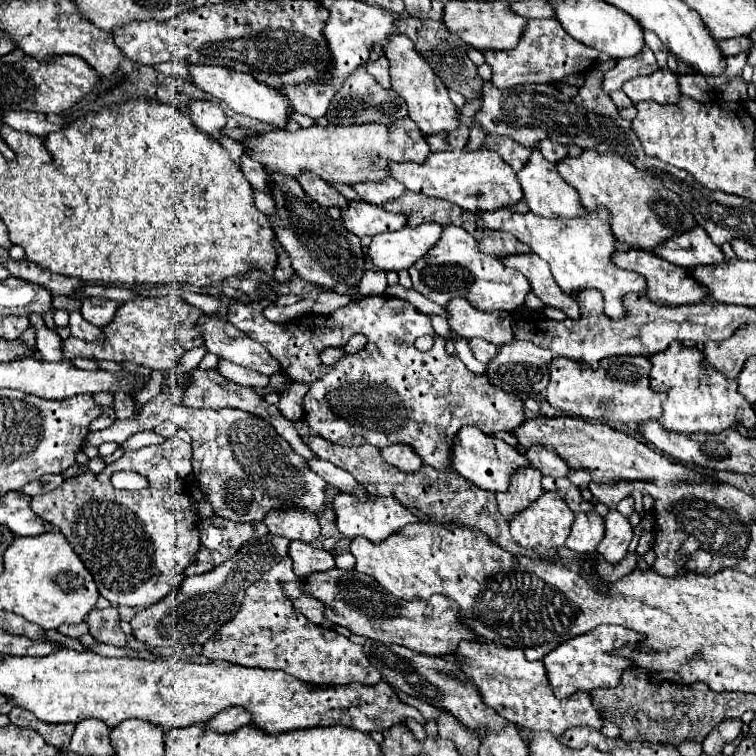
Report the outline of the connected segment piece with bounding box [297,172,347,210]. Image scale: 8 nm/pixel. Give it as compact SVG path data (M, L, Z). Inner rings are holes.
M303 172L303 174L297 178L297 182L299 182L301 188L303 188L319 206L323 206L323 208L335 206L335 208L341 208L341 210L343 210L343 208L347 206L347 198L341 196L341 194L337 192L337 188L333 188L333 186L327 184L325 180L317 178L317 174L313 174L313 172Z

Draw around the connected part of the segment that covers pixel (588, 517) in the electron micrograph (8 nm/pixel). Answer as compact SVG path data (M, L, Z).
M589 512L589 514L575 514L575 522L573 522L573 528L571 528L571 534L565 542L565 548L569 550L577 550L577 554L589 558L601 538L605 536L605 524L603 524L603 518Z

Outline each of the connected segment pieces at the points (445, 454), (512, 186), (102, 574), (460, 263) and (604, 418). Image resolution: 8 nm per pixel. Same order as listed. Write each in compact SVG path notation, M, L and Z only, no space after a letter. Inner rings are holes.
M383 294L383 296L367 296L367 298L363 298L361 302L351 302L351 304L347 304L345 308L339 308L337 312L333 312L333 314L329 314L329 316L307 314L307 316L303 316L303 318L299 318L299 320L293 320L293 322L273 324L273 322L269 322L269 320L263 316L263 308L269 306L275 298L277 298L277 296L267 296L265 300L261 300L261 302L257 302L257 304L241 304L241 302L233 302L233 304L229 306L227 320L233 322L233 326L237 326L239 330L243 330L245 334L249 334L249 338L253 338L255 342L261 342L261 344L269 350L269 354L281 362L281 370L283 370L291 380L295 380L295 382L303 382L303 384L309 386L309 392L307 392L305 398L303 398L303 406L305 406L305 422L307 422L307 424L309 424L309 426L311 426L319 436L323 436L325 440L331 440L333 444L341 444L341 446L373 444L373 446L377 446L377 448L385 448L385 446L391 446L391 444L407 444L407 446L411 446L411 448L415 450L415 454L419 454L419 458L423 460L425 466L433 466L435 470L449 470L449 446L453 446L453 434L457 434L457 430L461 430L461 426L477 426L479 430L483 430L485 434L491 436L491 434L495 434L495 432L499 432L499 430L507 430L507 432L511 432L511 430L515 430L517 426L521 426L521 422L525 422L523 402L521 402L521 398L515 396L515 394L509 394L509 392L497 390L497 386L493 386L493 384L489 382L489 378L471 374L471 372L465 368L465 364L463 364L457 356L447 354L447 350L445 350L445 340L443 340L441 336L435 336L435 332L433 332L431 316L419 312L419 310L417 310L413 304L409 304L407 300L393 298L393 296L387 296L387 294ZM357 332L367 336L367 344L365 344L365 348L363 348L361 352L355 352L355 354L343 354L341 360L335 362L333 366L323 366L323 364L321 364L319 354L321 354L325 348L329 348L329 346L333 346L333 348L345 348L349 336L353 336L353 334L357 334ZM425 334L433 334L433 336L435 336L435 344L433 344L431 350L427 350L427 352L419 352L419 350L413 346L413 342L415 342L415 338L425 336Z
M447 150L431 152L423 164L417 162L393 162L391 176L407 186L407 190L435 196L461 206L463 210L497 210L507 204L517 204L525 198L521 194L521 184L517 182L517 172L493 150Z
M173 436L169 440L163 440L161 444L145 446L135 452L125 452L119 460L113 464L107 464L101 474L81 474L77 478L65 480L59 488L47 494L33 496L31 508L35 514L39 514L43 520L53 522L55 528L65 534L73 550L77 550L83 564L89 568L89 572L95 578L97 590L101 596L105 596L113 606L151 606L161 602L165 596L169 596L175 588L181 586L185 580L185 568L193 562L197 550L201 548L199 534L197 534L197 512L191 508L189 496L183 488L183 482L173 474L169 466L169 448L177 448L181 442L179 436ZM117 470L135 470L141 476L149 480L149 486L143 490L117 490L111 486L111 474Z
M445 226L441 240L421 260L417 260L409 268L409 274L413 280L413 288L419 290L425 298L437 302L439 306L447 306L453 298L465 298L473 308L477 308L481 312L495 312L495 310L513 312L525 304L525 296L531 292L529 280L523 274L519 274L513 268L507 268L501 260L497 260L489 254L481 254L481 250L477 250L477 240L459 226Z
M613 356L605 358L599 362L599 368L593 370L587 364L579 364L564 357L557 357L549 366L549 386L547 386L547 402L569 416L581 418L581 420L591 420L591 422L613 422L613 424L635 424L641 426L647 420L659 420L661 418L661 404L665 400L665 394L653 392L649 386L649 358L645 356Z

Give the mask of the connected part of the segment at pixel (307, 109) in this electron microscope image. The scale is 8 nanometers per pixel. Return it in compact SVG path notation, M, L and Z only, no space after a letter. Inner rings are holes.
M305 84L305 86L285 86L279 88L295 106L299 114L305 114L313 120L319 120L325 116L327 106L331 98L335 96L335 86L331 84Z

